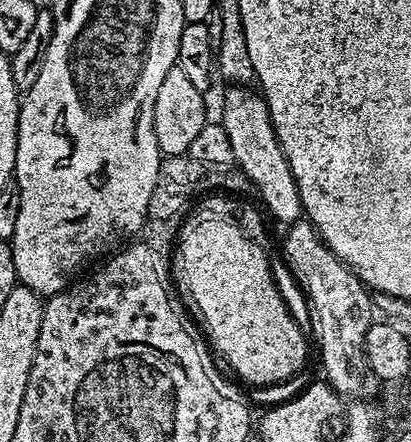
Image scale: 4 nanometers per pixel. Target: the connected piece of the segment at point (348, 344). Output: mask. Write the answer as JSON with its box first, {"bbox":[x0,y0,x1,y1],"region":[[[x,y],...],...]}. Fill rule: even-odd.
{"bbox":[284,221,373,398],"region":[[[293,221],[285,233],[288,234],[284,237],[284,265],[308,300],[308,321],[312,324],[312,333],[320,348],[320,361],[324,364],[323,380],[341,397],[359,398],[370,382],[364,340],[366,331],[373,325],[373,294],[357,273],[314,231],[311,221]]]}

